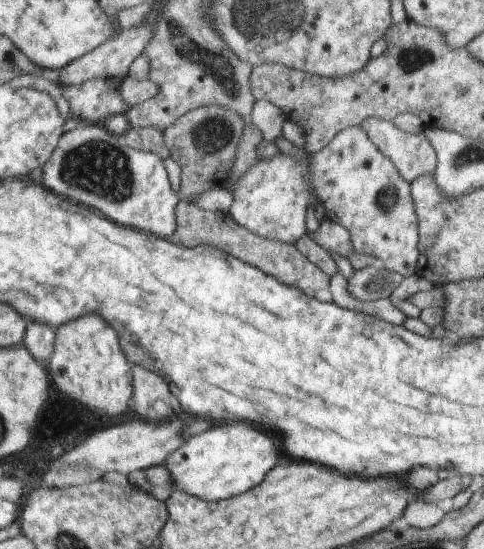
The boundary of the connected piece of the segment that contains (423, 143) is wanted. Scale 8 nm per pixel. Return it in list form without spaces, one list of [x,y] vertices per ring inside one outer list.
[[[369,117],[359,125],[373,145],[393,161],[399,175],[413,183],[421,175],[429,175],[437,167],[437,155],[427,137],[399,131],[391,121]]]

